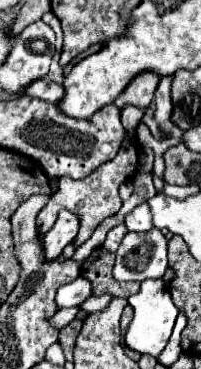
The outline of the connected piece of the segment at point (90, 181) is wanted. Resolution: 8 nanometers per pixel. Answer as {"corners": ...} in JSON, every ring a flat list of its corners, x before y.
{"corners":[[129,134,129,136,125,136,119,154,117,154,111,162,105,162,103,166,99,166,97,172,91,172,91,174,85,176,83,180,71,180,69,176,59,178,59,188,57,188,57,192,49,198,49,202,43,206,43,210,41,210,39,216,37,216,37,228,39,228,39,232,45,234,47,230,51,230,51,226,55,224,55,220,57,220,57,216,59,216,61,210,71,210,71,212,79,214,79,218,81,218,79,234,77,234,77,238,73,240,75,246,81,246,81,244,93,234,93,230,95,230,107,216,113,216,115,212,119,212,119,208,121,208,119,186,121,186,123,182,131,180,131,178,137,174,139,154,141,154,141,146,139,146,137,138,135,138,133,134]]}

